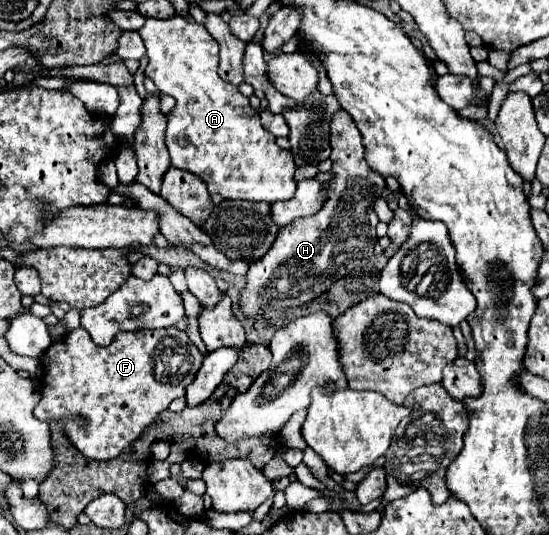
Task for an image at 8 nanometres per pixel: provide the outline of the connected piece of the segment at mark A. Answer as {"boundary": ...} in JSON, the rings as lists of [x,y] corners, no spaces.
{"boundary":[[[182,17],[174,19],[146,19],[140,35],[148,49],[148,65],[144,75],[154,81],[160,93],[176,99],[174,109],[168,113],[166,147],[172,159],[172,167],[198,175],[210,195],[222,195],[224,199],[242,201],[288,201],[296,193],[294,183],[294,159],[292,153],[276,145],[276,137],[270,135],[258,119],[258,111],[252,109],[250,101],[238,91],[238,87],[226,83],[218,75],[218,43],[206,31],[204,25],[188,23]]]}

